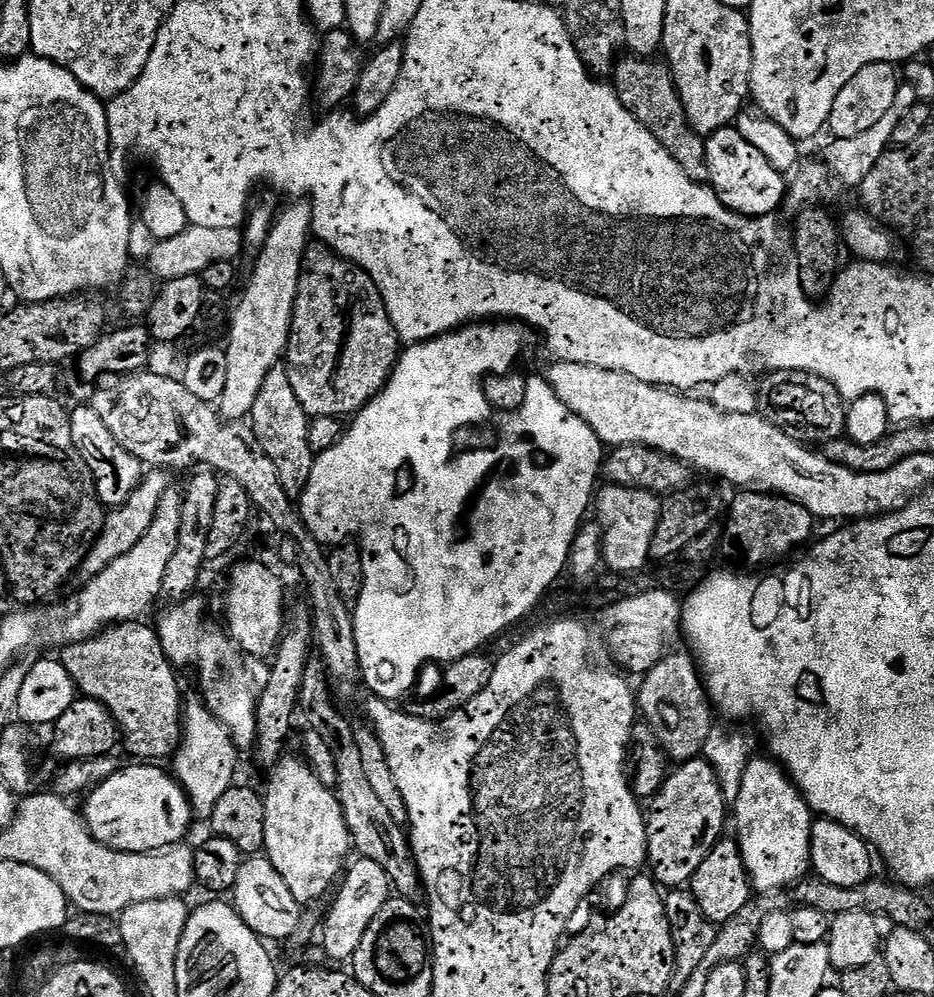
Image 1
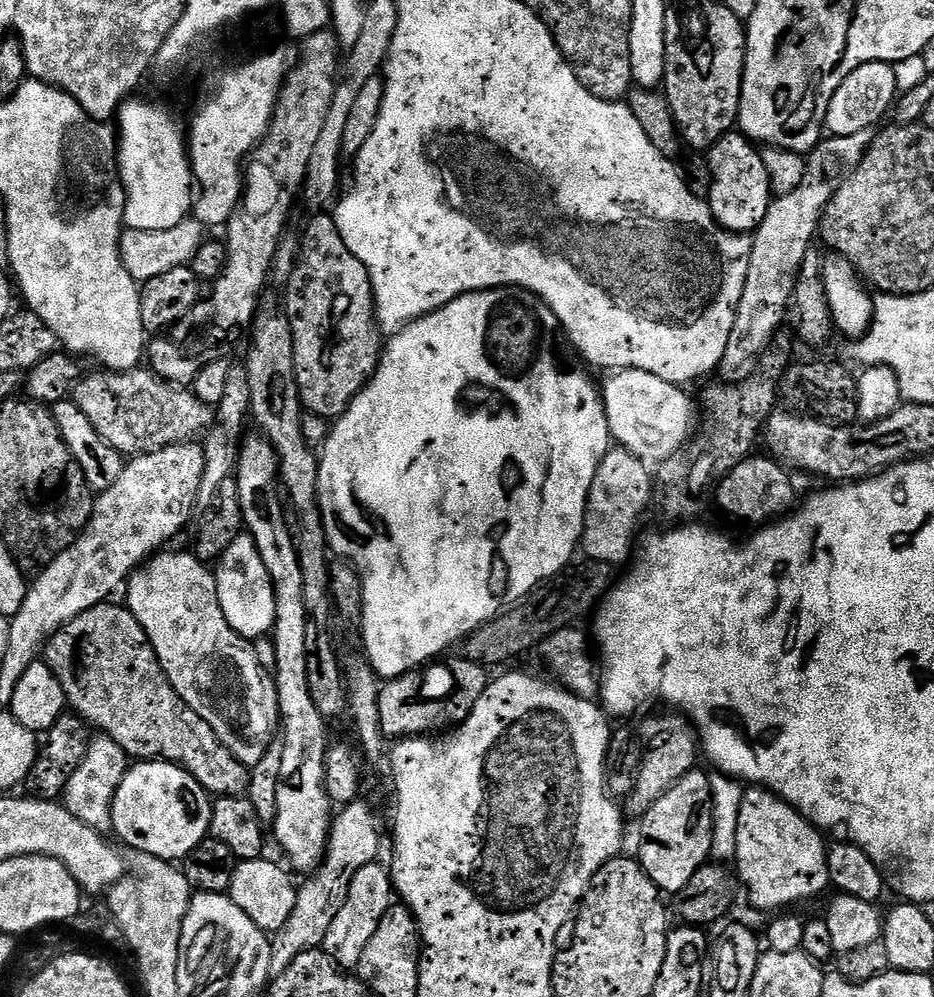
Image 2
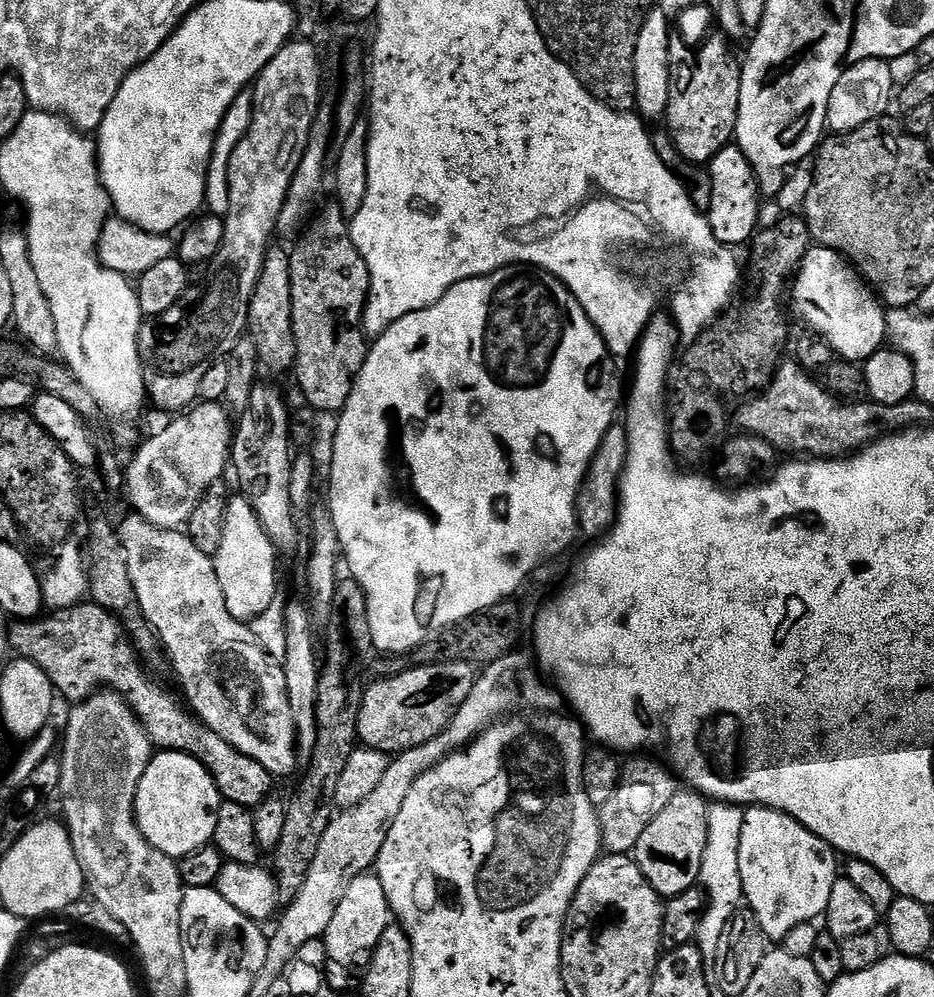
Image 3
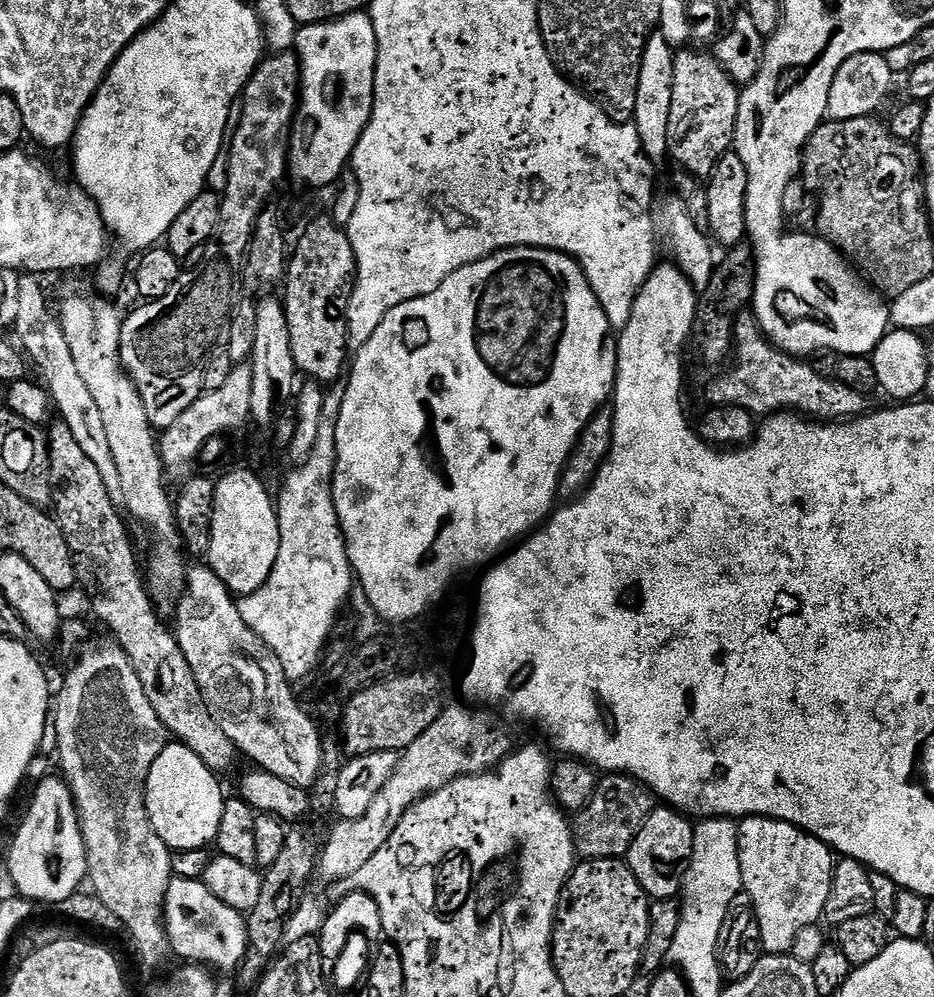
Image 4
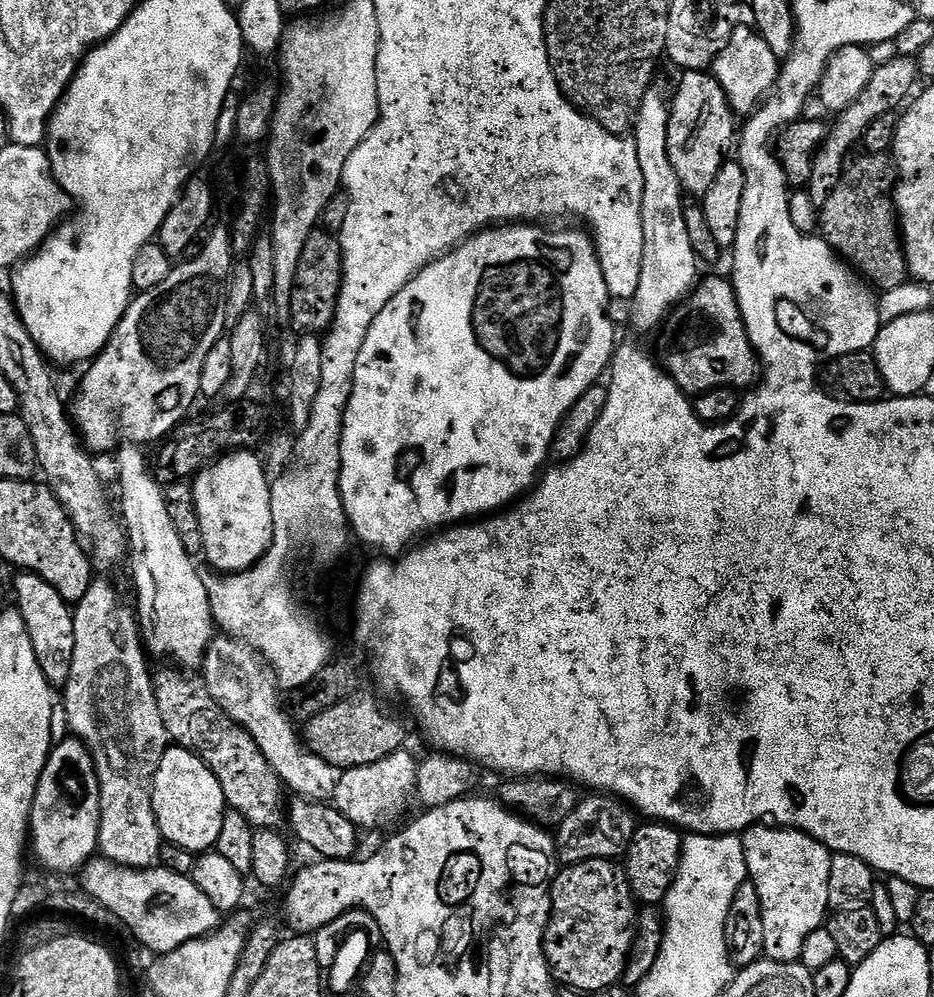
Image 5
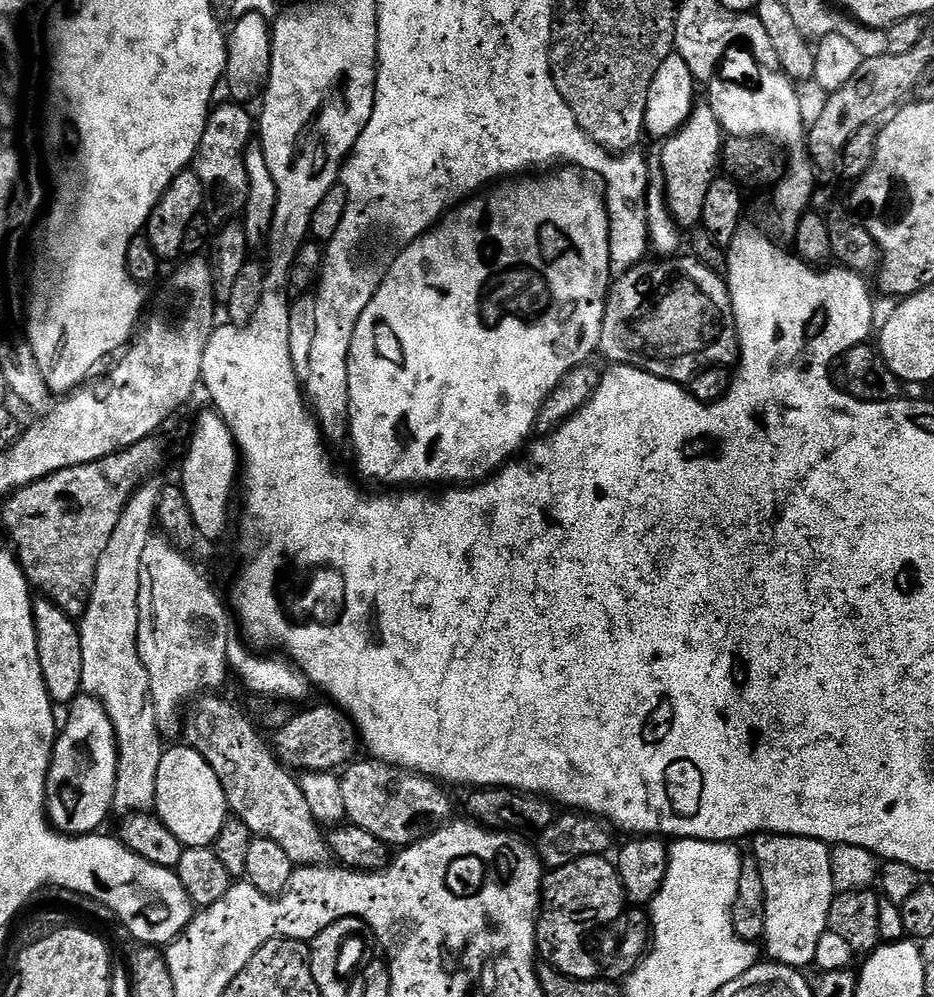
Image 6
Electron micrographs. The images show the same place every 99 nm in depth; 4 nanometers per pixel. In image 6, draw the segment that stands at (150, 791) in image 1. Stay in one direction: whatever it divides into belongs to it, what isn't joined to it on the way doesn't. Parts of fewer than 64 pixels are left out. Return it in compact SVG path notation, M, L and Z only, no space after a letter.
M191 746L184 748L169 747L162 758L162 766L158 766L158 786L156 787L155 815L178 838L178 842L185 848L207 848L215 845L218 834L222 830L225 820L229 819L230 809L226 802L226 794L222 790L222 782L218 782L218 774Z

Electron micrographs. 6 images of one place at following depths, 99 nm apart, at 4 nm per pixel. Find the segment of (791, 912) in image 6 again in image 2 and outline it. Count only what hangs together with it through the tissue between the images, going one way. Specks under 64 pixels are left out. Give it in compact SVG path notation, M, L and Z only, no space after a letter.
M752 786L742 798L742 810L738 810L738 838L734 868L739 883L748 891L752 904L764 912L779 913L788 910L791 904L800 904L829 887L828 848L821 829L815 828L797 808L792 808L781 796L775 796L767 788Z

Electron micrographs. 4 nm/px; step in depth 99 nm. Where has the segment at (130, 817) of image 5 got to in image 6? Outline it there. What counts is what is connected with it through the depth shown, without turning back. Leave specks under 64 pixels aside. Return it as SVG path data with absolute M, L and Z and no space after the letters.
M156 478L149 479L147 482L137 488L134 495L130 498L130 502L126 506L126 510L122 514L122 518L118 518L118 526L114 530L114 534L110 534L110 542L106 546L106 550L102 554L102 558L98 562L98 570L94 578L94 586L88 608L84 611L82 619L79 621L80 641L82 642L82 692L85 697L94 699L99 702L106 710L106 714L110 718L110 722L116 731L116 745L120 751L118 758L118 774L116 775L116 789L114 790L114 798L112 799L113 809L117 813L123 814L148 814L155 809L156 806L156 787L158 786L158 766L162 766L162 758L166 751L166 744L163 744L162 733L158 722L156 721L156 711L154 710L154 702L152 701L152 691L150 690L150 678L146 674L146 666L142 662L142 658L138 654L138 590L140 589L140 575L142 574L142 554L146 551L146 542L152 540L154 535L154 525L158 520L158 509L162 499L162 484L156 481Z

